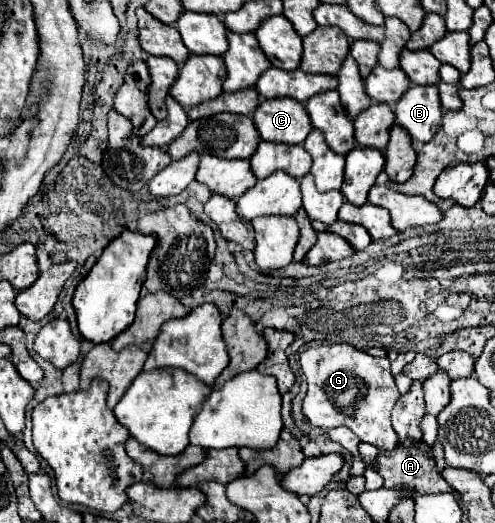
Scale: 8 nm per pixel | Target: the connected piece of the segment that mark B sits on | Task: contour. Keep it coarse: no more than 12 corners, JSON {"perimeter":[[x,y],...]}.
{"perimeter":[[410,86],[396,122],[418,142],[440,128],[436,86]]}

